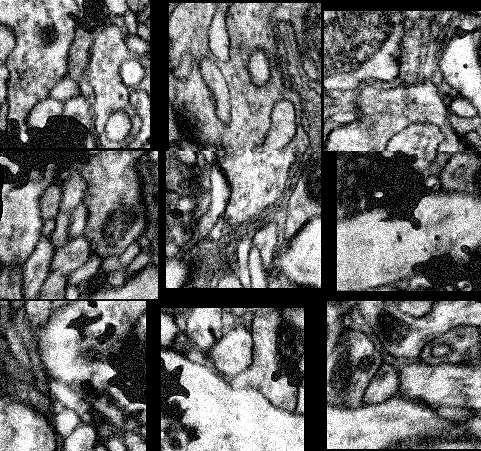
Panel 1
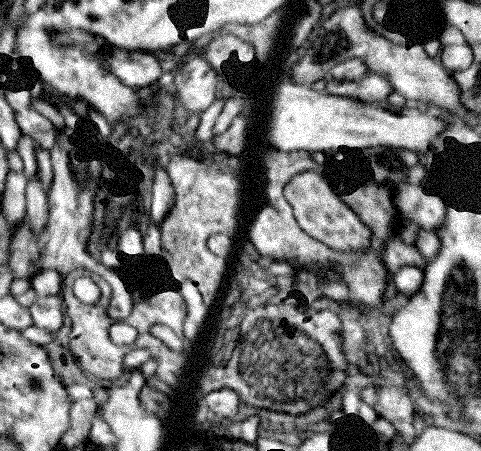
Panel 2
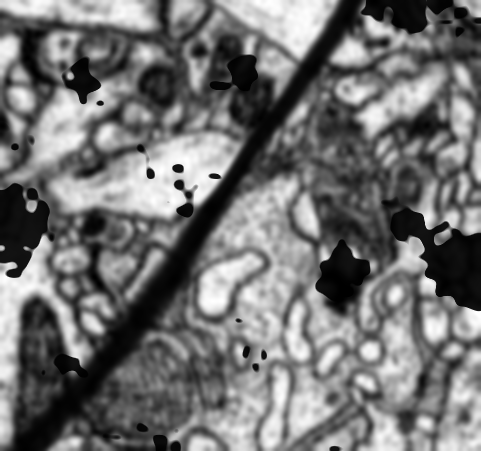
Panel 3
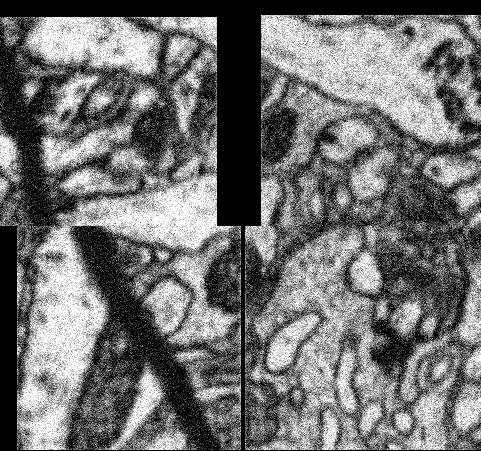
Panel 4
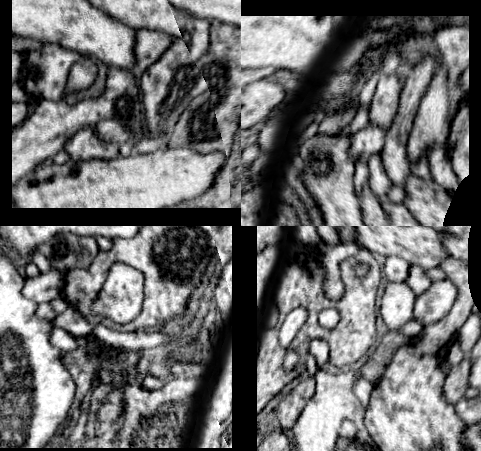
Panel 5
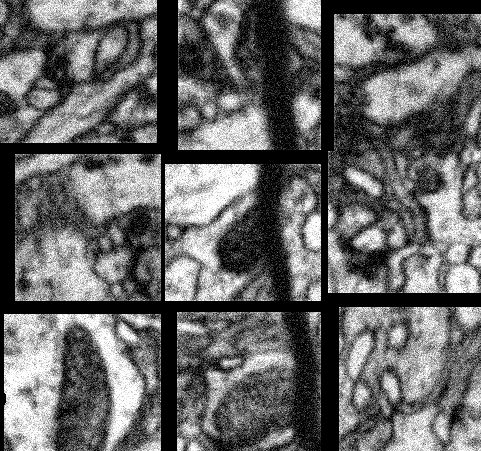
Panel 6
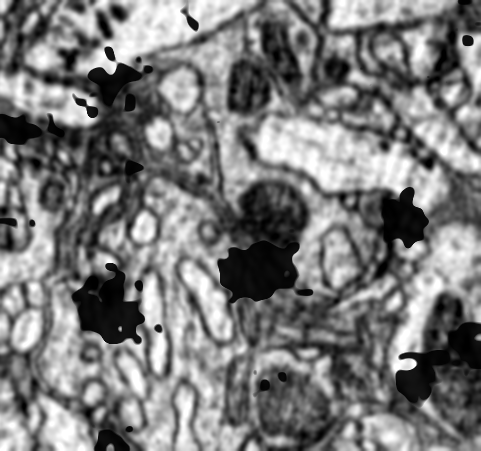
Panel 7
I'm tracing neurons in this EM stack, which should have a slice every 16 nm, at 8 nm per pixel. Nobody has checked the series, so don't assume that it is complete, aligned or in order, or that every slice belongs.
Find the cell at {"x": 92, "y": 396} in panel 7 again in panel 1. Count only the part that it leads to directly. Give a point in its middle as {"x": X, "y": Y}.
{"x": 138, "y": 45}

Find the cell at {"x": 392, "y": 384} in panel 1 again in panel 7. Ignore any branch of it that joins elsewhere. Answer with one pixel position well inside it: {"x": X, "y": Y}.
{"x": 310, "y": 0}

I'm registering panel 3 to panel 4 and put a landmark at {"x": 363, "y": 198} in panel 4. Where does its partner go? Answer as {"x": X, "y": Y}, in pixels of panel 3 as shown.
{"x": 289, "y": 128}

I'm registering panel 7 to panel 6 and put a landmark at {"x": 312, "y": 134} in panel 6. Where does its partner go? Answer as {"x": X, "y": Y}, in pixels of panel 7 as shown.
{"x": 152, "y": 152}

